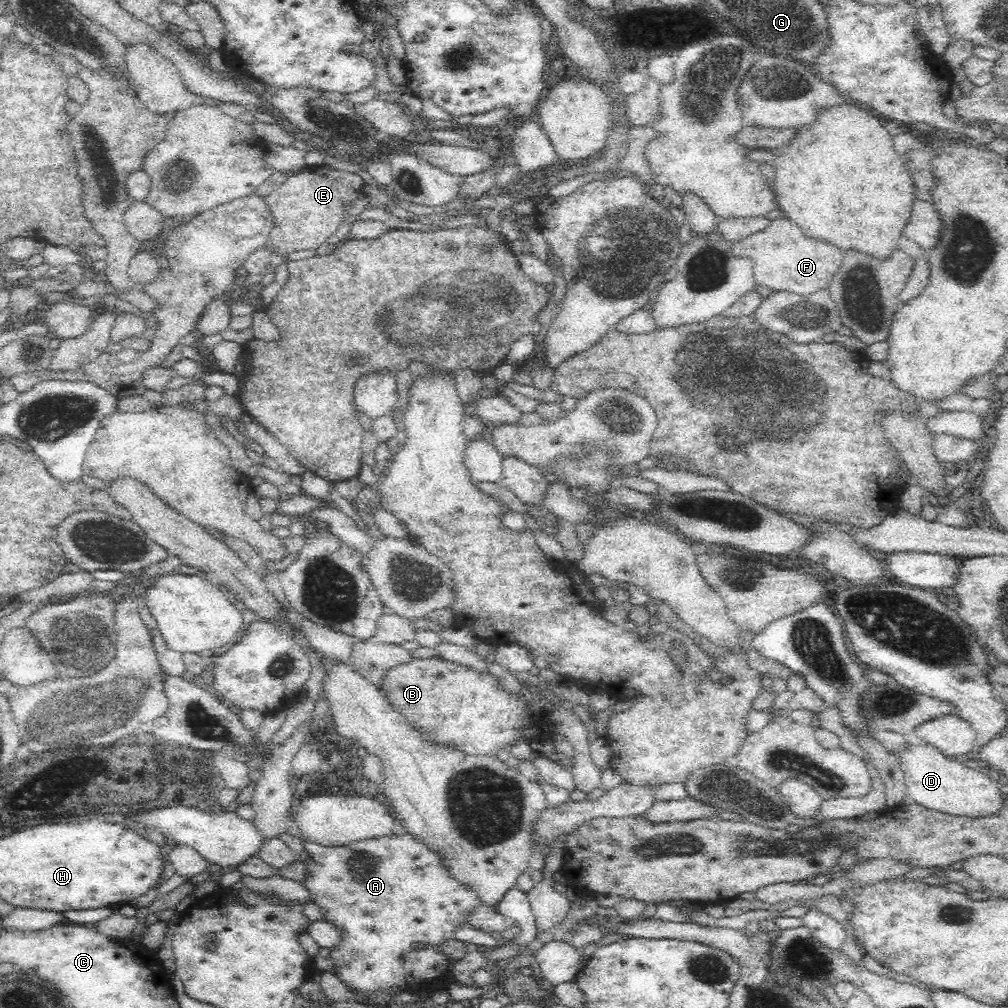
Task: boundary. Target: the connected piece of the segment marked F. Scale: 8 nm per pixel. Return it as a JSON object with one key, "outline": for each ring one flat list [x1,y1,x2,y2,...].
{"outline":[[788,217,772,222,764,232,748,236,746,240,733,241,735,252,748,256,753,262,753,274,757,285,773,292,788,292,808,297,816,292,829,289,836,270,842,264,842,250,834,244,806,236]]}

